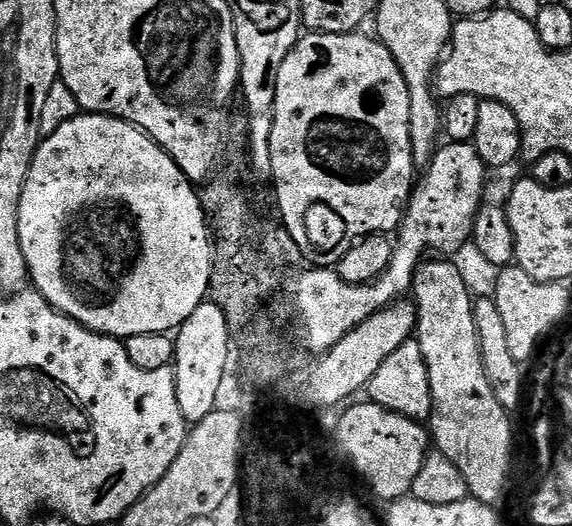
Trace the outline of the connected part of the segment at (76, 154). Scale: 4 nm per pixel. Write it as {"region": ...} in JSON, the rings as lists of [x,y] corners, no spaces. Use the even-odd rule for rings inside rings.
{"region":[[[85,113],[84,115],[78,115],[75,119],[63,123],[63,127],[59,127],[59,131],[55,131],[50,137],[42,140],[39,151],[31,163],[31,175],[27,175],[27,187],[23,187],[23,199],[19,203],[19,243],[23,243],[23,255],[27,255],[27,267],[29,268],[29,280],[32,288],[38,289],[47,299],[47,303],[51,303],[53,308],[59,310],[60,313],[67,314],[71,319],[75,319],[83,327],[87,327],[91,331],[105,333],[109,337],[124,339],[131,335],[176,331],[189,318],[191,311],[195,311],[195,307],[202,305],[209,297],[209,280],[213,274],[215,241],[211,236],[211,229],[207,224],[205,208],[201,205],[201,199],[194,182],[185,176],[185,172],[175,163],[175,159],[171,159],[171,155],[167,155],[167,151],[160,149],[142,129],[136,129],[133,125],[128,125],[126,121],[120,121],[118,117],[111,117],[104,113]]]}

